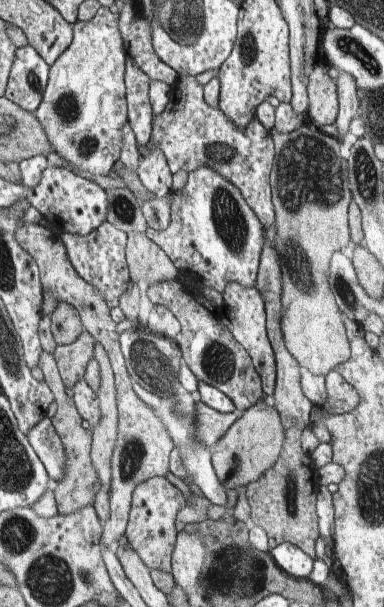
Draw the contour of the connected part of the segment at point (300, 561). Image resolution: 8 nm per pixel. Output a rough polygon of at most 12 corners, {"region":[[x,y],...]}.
{"region":[[298,545],[271,549],[274,562],[288,574],[307,579],[313,569]]}

